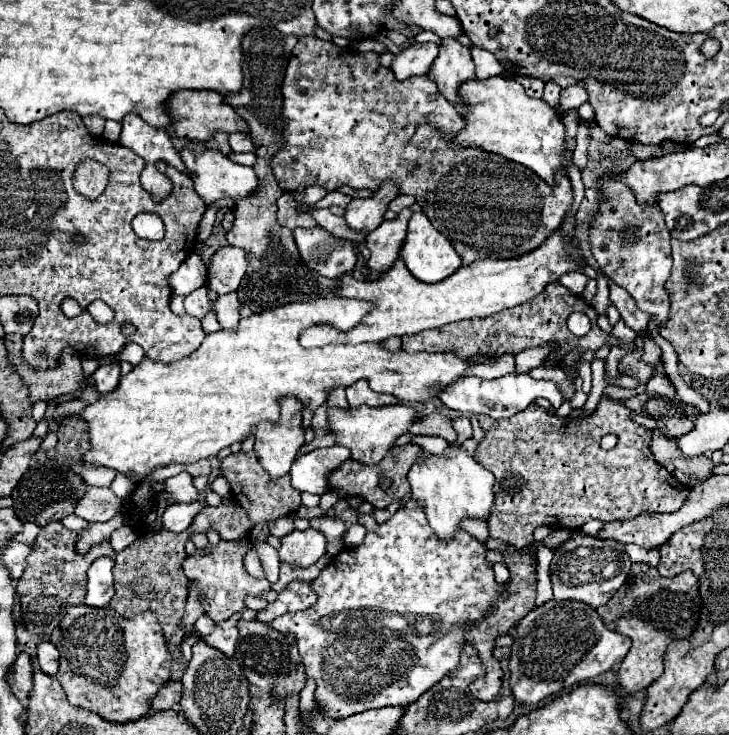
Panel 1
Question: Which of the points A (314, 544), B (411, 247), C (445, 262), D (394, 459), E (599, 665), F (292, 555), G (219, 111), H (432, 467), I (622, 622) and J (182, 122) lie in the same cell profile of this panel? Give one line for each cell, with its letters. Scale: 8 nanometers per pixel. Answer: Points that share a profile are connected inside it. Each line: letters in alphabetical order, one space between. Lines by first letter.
A F
B C
D
E
G J
H
I

